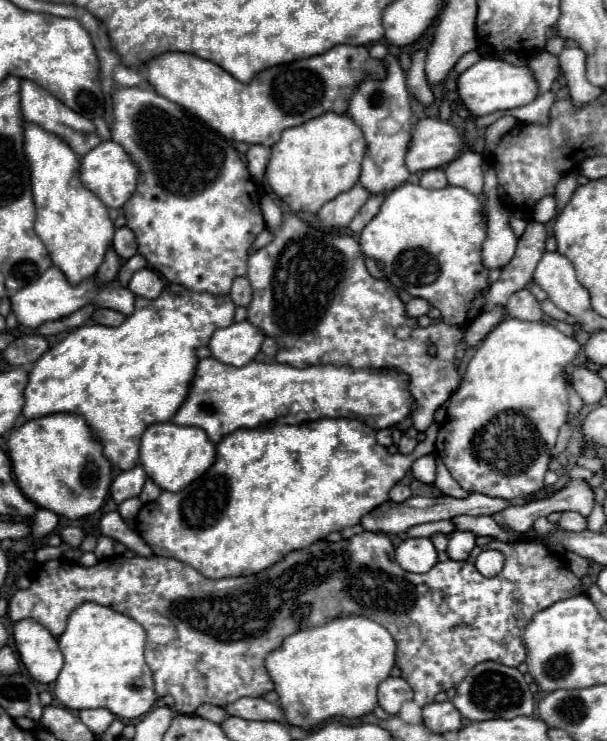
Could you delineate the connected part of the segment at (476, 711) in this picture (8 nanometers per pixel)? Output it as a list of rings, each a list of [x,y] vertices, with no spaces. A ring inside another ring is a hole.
[[[480,662],[468,672],[468,676],[458,684],[452,704],[458,712],[472,720],[492,720],[492,718],[516,718],[516,716],[534,716],[534,698],[518,668],[510,668],[498,662]]]

